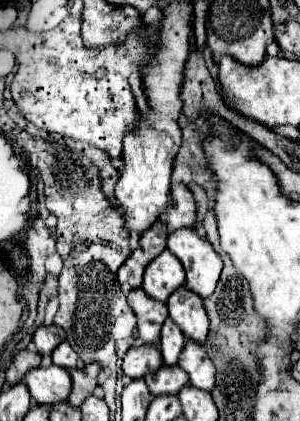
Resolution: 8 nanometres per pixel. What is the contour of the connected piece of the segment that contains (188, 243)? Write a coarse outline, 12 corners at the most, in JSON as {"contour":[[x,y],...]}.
{"contour":[[176,229],[168,249],[186,269],[186,287],[214,293],[222,259],[196,229]]}

